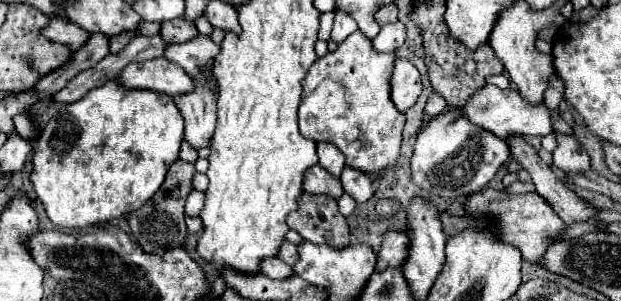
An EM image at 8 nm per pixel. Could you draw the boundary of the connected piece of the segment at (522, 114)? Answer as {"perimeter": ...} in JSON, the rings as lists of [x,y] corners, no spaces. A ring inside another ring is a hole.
{"perimeter":[[[485,86],[483,90],[477,92],[477,96],[473,96],[463,108],[461,108],[467,116],[471,116],[471,122],[483,126],[485,130],[495,132],[499,138],[507,138],[511,132],[513,134],[521,134],[521,136],[547,136],[553,132],[553,118],[555,114],[547,108],[545,102],[541,104],[531,104],[527,100],[523,100],[523,96],[515,90],[499,90],[497,86]]]}

